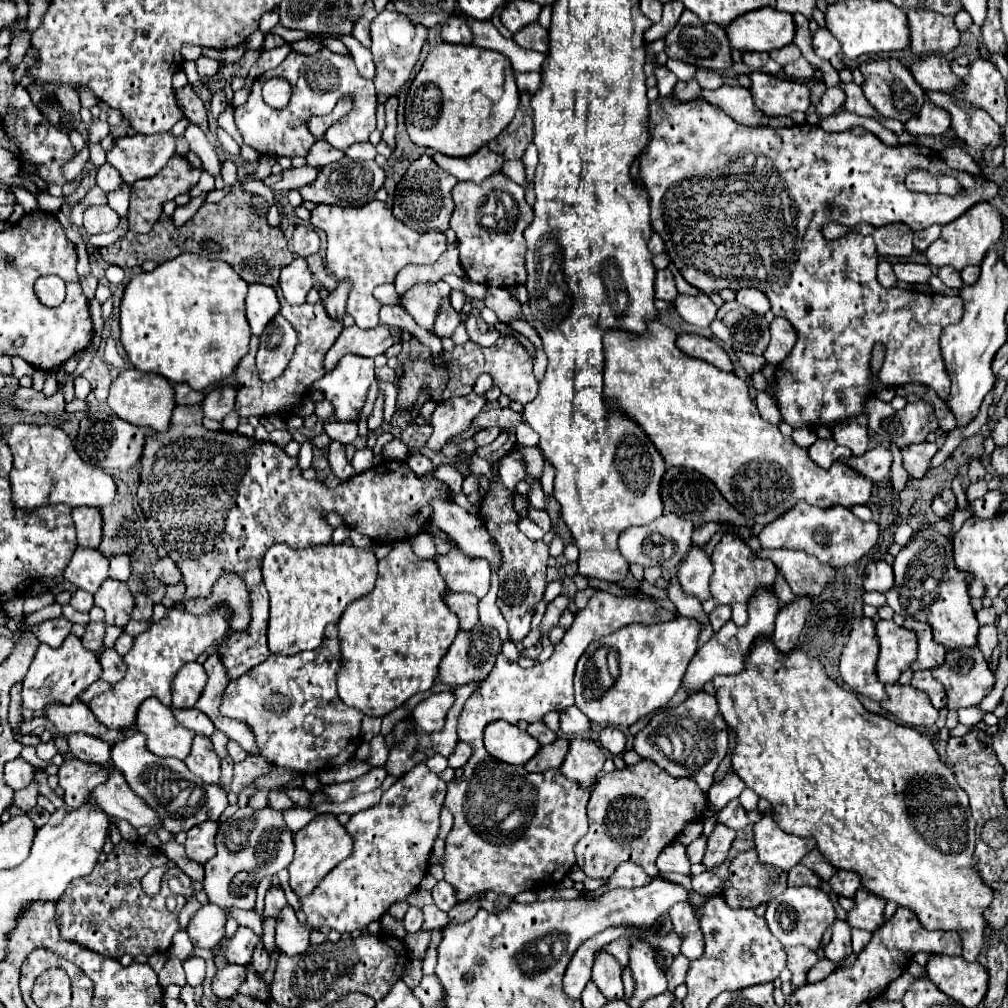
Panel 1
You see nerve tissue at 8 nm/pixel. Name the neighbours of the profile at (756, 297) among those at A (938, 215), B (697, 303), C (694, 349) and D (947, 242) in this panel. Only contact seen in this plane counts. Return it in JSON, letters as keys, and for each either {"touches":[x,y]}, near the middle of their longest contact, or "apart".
{"A":{"touches":[759,290]},"B":"apart","C":"apart","D":"apart"}

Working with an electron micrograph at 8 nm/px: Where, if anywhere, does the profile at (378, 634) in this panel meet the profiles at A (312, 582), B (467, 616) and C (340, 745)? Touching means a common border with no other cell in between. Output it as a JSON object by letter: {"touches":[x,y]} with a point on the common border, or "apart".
{"A":{"touches":[364,594]},"B":{"touches":[451,609]},"C":{"touches":[336,678]}}

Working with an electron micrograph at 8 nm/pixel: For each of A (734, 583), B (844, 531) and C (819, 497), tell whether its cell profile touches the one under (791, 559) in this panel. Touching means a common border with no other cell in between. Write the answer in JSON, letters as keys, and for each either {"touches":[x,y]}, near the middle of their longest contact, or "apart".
{"A":{"touches":[766,558]},"B":{"touches":[801,550]},"C":"apart"}

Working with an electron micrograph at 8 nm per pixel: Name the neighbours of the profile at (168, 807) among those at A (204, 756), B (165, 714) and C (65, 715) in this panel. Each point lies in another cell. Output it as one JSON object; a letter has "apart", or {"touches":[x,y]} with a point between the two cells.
{"A":{"touches":[197,775]},"B":{"touches":[151,751]},"C":{"touches":[120,739]}}

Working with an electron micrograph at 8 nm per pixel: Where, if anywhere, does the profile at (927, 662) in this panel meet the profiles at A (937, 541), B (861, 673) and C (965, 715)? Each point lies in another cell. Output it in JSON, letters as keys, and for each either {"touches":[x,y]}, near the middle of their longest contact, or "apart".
{"A":{"touches":[931,630]},"B":"apart","C":"apart"}

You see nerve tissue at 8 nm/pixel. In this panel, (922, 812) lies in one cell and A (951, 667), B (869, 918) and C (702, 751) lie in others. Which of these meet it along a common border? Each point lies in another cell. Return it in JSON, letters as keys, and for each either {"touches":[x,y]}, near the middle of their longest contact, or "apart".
{"A":"apart","B":{"touches":[873,893]},"C":{"touches":[720,712]}}

